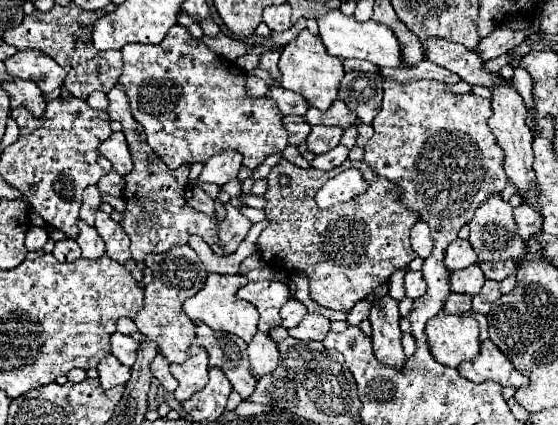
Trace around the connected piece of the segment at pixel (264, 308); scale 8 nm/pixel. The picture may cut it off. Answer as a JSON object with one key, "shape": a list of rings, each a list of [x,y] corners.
{"shape":[[[256,281],[238,289],[236,295],[244,301],[250,301],[258,309],[258,329],[262,333],[268,333],[272,327],[278,327],[282,323],[280,309],[290,297],[290,287],[282,281]]]}

